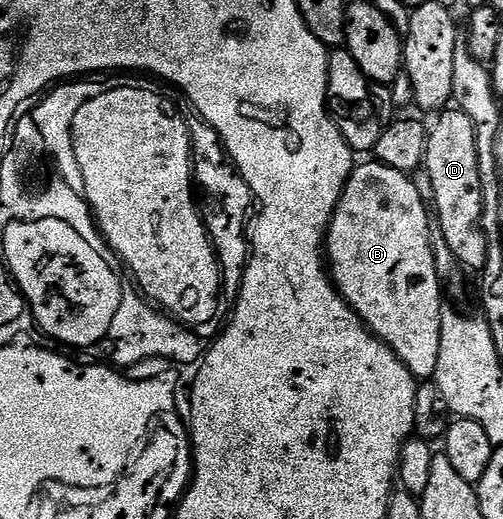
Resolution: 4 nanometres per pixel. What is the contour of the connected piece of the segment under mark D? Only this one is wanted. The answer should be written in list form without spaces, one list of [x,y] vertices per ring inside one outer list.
[[[442,111],[436,117],[437,125],[428,129],[423,167],[431,174],[435,196],[433,208],[451,254],[462,269],[481,270],[487,262],[487,238],[481,225],[483,190],[479,186],[479,154],[475,126],[471,126],[471,118],[467,118],[465,112],[449,111]]]

